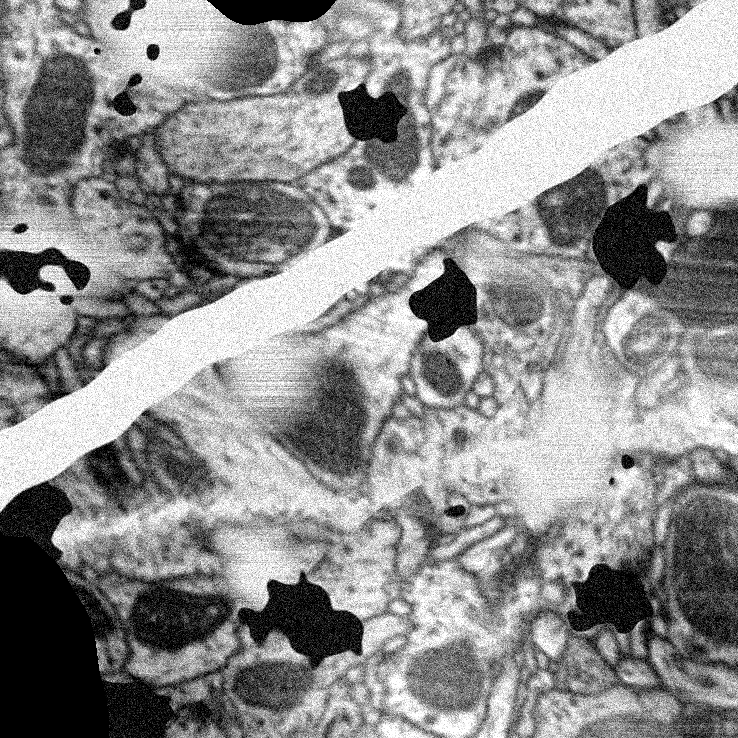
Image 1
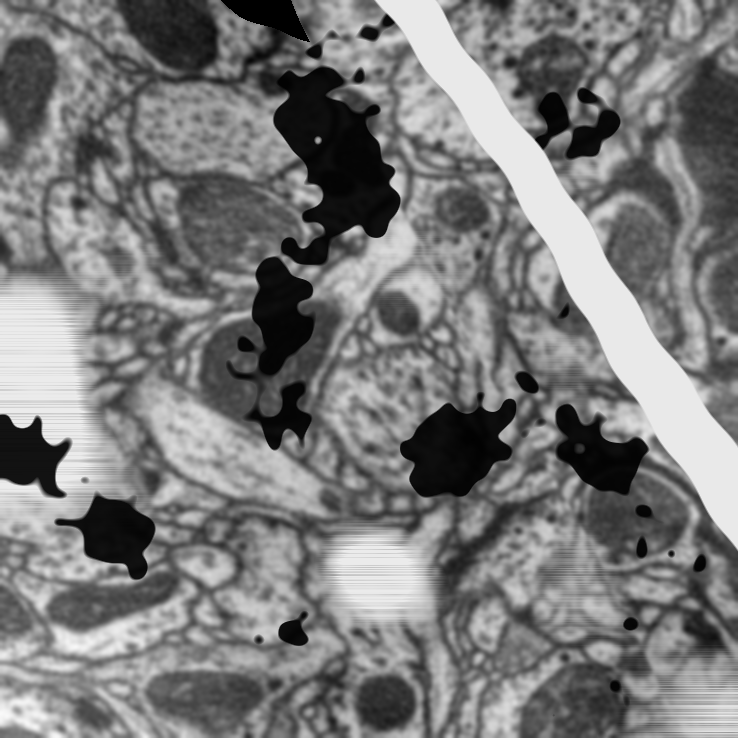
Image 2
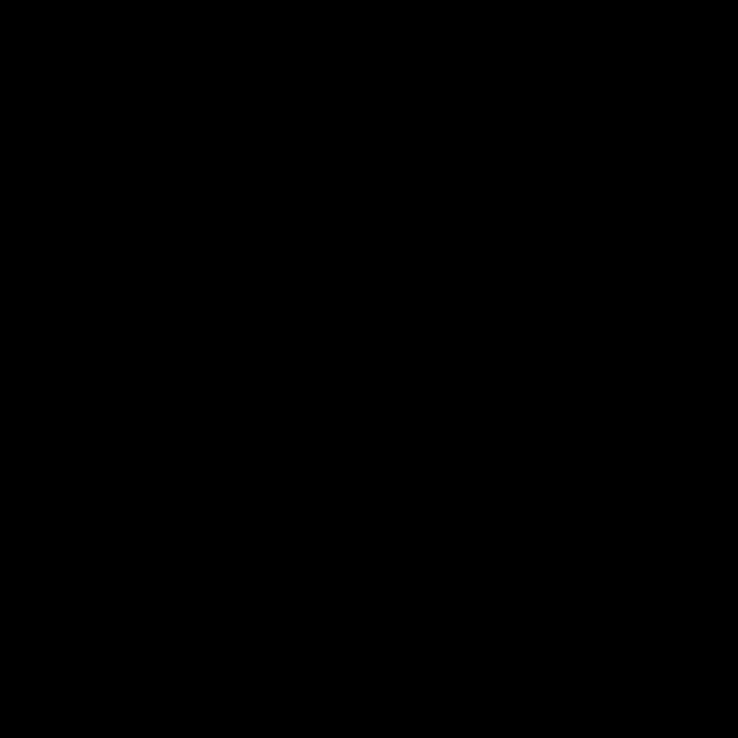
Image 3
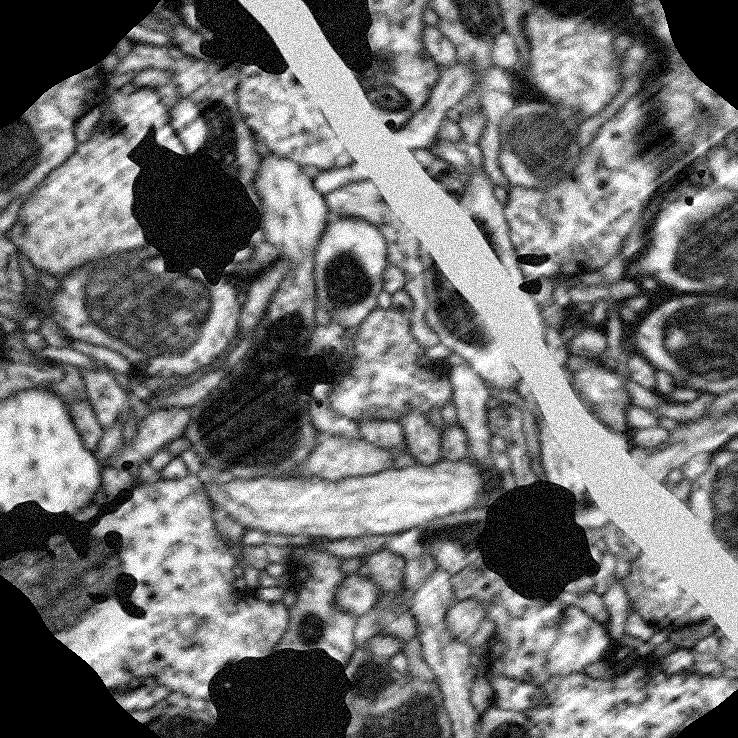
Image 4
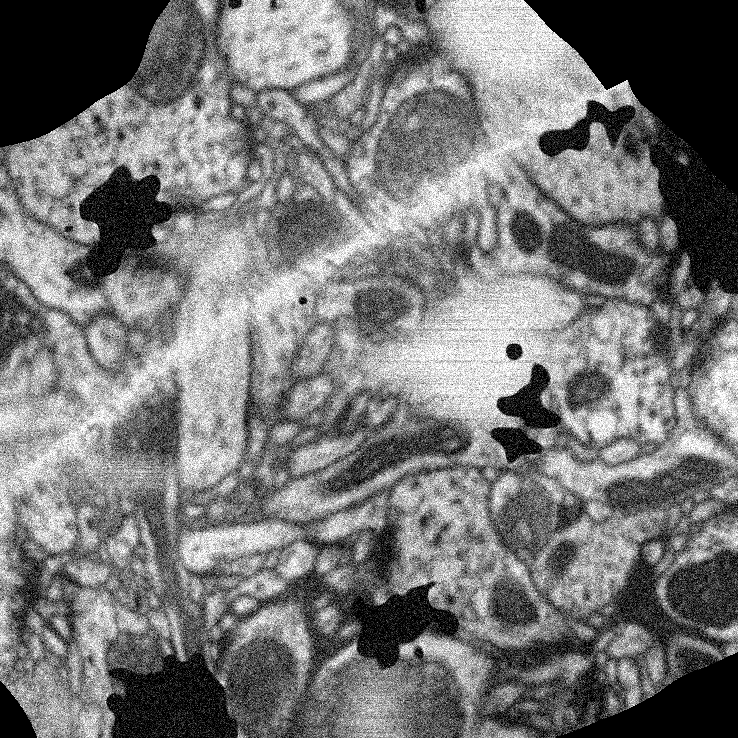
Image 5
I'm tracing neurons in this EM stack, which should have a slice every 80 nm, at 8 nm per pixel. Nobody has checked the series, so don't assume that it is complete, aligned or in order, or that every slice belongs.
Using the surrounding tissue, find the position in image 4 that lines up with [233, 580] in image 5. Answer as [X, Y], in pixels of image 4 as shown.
[619, 396]

